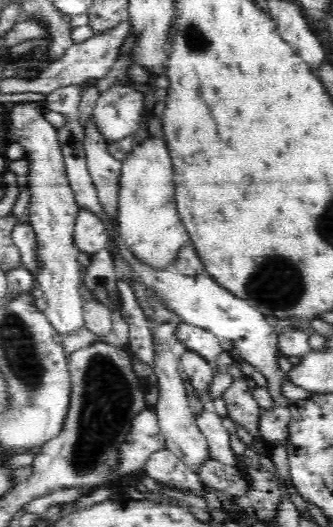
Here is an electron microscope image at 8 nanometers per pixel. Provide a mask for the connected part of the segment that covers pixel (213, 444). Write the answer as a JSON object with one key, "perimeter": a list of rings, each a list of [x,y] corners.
{"perimeter":[[[203,411],[200,415],[196,415],[196,420],[204,438],[208,440],[210,457],[235,468],[241,467],[239,457],[230,446],[228,430],[222,426],[223,419],[216,412]]]}

